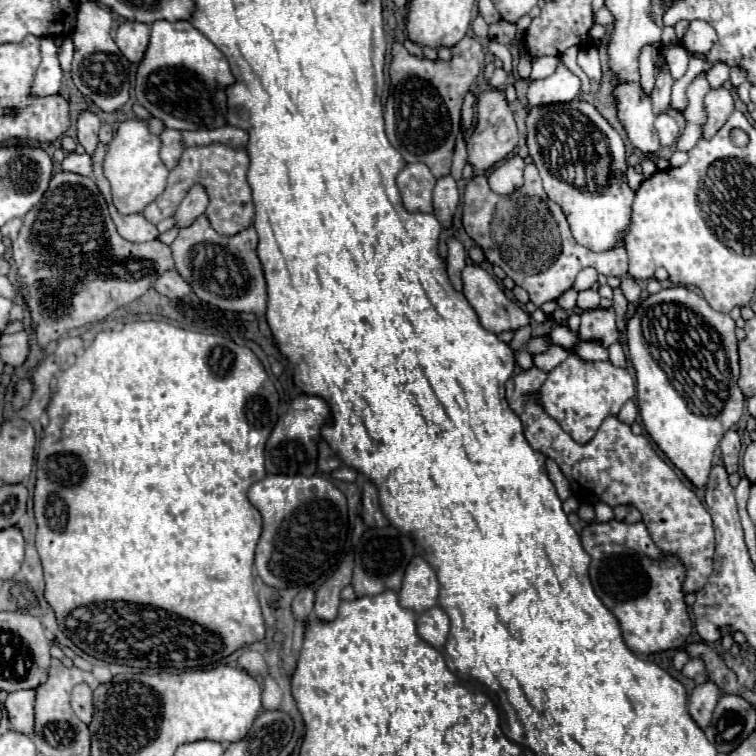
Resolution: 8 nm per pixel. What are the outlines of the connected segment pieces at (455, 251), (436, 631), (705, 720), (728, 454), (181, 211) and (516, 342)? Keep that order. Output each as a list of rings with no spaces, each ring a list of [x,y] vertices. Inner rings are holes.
[[[458,239],[448,241],[448,279],[456,291],[462,291],[460,269],[466,265],[466,251]]]
[[[432,607],[418,615],[416,629],[424,641],[428,641],[436,649],[442,649],[446,643],[446,637],[448,637],[450,619],[446,617],[446,613],[440,607]]]
[[[706,681],[706,683],[700,683],[692,695],[690,695],[690,701],[688,701],[688,711],[690,711],[690,717],[696,721],[696,725],[700,729],[706,729],[710,727],[710,721],[712,721],[712,713],[714,713],[714,707],[720,699],[720,691],[714,683]]]
[[[730,429],[720,441],[720,449],[722,449],[722,463],[724,463],[726,471],[736,473],[738,461],[740,461],[740,449],[742,449],[740,435],[734,429]]]
[[[200,185],[192,187],[182,203],[179,205],[176,213],[170,219],[164,219],[162,223],[157,224],[159,233],[163,233],[172,227],[184,228],[190,226],[195,219],[198,219],[208,205],[208,197]]]
[[[526,325],[526,327],[520,327],[518,331],[516,331],[516,335],[514,335],[514,339],[512,339],[512,343],[510,343],[510,347],[516,351],[516,349],[524,349],[524,345],[530,341],[530,337],[532,337],[532,329],[530,329],[530,325]]]

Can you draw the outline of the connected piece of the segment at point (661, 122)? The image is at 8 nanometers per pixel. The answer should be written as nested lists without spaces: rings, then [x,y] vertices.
[[[662,113],[656,117],[654,123],[658,135],[660,135],[660,143],[662,147],[672,147],[680,135],[680,125],[674,121],[674,117],[670,117],[668,113]]]

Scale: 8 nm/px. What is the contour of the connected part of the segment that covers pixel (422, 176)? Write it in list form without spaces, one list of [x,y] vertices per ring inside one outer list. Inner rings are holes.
[[[422,163],[406,165],[398,175],[396,183],[402,195],[404,209],[410,213],[432,213],[432,191],[436,185],[434,175]]]

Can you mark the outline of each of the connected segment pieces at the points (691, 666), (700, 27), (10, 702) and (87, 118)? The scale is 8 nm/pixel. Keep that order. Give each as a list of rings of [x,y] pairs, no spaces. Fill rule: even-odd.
[[[690,659],[690,661],[684,665],[682,673],[684,673],[684,677],[690,677],[690,679],[700,677],[700,675],[704,673],[704,663],[702,663],[700,659]]]
[[[690,21],[690,27],[682,39],[686,51],[698,53],[698,55],[708,53],[716,41],[718,41],[718,35],[708,21]]]
[[[22,689],[12,691],[6,697],[6,711],[10,717],[10,727],[18,733],[32,735],[34,731],[34,701],[36,693],[34,689]]]
[[[86,111],[78,117],[78,143],[84,147],[84,151],[90,157],[98,147],[98,129],[100,129],[100,121],[94,113]]]

